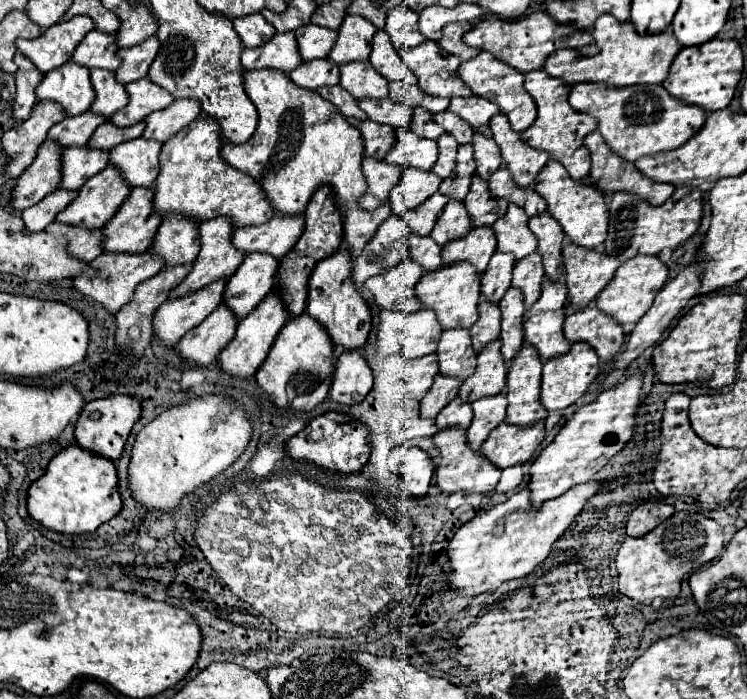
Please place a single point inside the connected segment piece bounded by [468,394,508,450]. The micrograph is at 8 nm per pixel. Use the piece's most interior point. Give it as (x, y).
(488, 412)

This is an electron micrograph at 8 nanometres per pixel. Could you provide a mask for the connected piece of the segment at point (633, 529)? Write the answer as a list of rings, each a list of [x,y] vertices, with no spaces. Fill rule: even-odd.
[[[646,502],[640,504],[628,518],[626,524],[626,534],[632,538],[640,538],[654,530],[660,522],[670,518],[674,514],[674,506],[664,504],[664,502]]]

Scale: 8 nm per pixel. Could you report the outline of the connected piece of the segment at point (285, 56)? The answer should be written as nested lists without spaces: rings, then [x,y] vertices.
[[[276,32],[268,42],[256,48],[244,48],[242,52],[244,70],[254,68],[276,68],[284,74],[292,72],[302,62],[298,52],[298,42],[292,32]]]

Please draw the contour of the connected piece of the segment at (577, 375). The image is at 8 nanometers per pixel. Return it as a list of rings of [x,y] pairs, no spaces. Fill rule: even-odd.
[[[576,342],[572,344],[570,352],[556,356],[544,364],[544,374],[542,374],[542,404],[548,412],[554,410],[564,410],[572,406],[594,382],[594,378],[600,372],[600,360],[594,348],[586,342]]]

